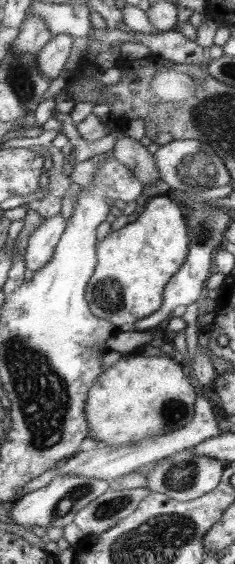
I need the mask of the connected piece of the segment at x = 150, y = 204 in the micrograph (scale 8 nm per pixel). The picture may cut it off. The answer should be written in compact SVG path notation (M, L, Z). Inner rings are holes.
M160 195L146 202L145 210L131 222L119 230L111 230L97 244L97 264L86 286L86 300L91 313L96 317L111 321L120 331L134 330L135 323L143 317L149 318L158 312L163 305L162 292L171 277L179 271L179 267L187 259L190 238L185 223L185 207L176 202L170 195Z

